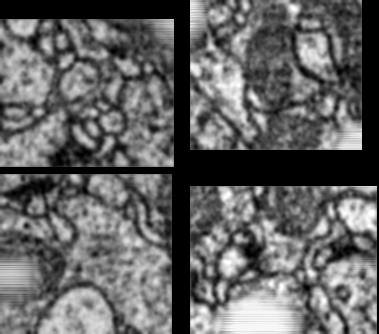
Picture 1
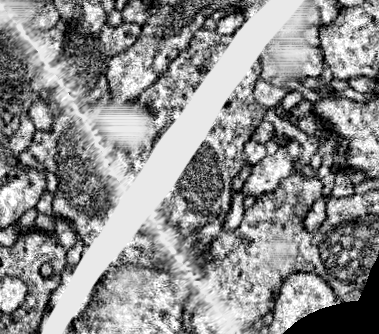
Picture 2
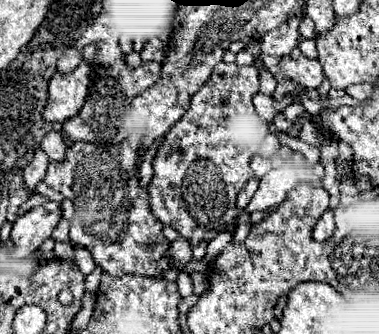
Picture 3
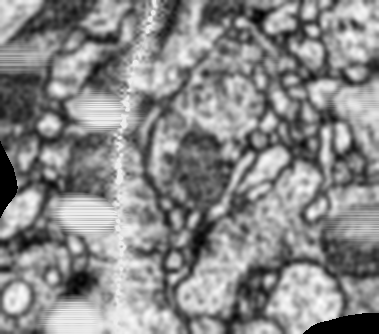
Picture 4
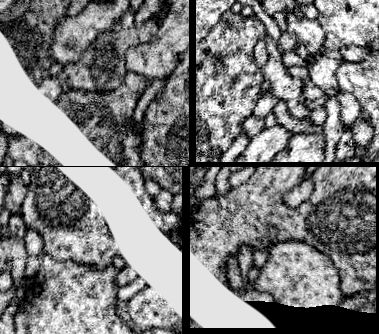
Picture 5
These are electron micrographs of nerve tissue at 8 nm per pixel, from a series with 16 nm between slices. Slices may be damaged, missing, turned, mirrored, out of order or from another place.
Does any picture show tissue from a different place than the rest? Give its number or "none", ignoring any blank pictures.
none

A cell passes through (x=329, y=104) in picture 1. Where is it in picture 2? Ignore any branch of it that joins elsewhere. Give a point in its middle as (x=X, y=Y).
(x=43, y=117)

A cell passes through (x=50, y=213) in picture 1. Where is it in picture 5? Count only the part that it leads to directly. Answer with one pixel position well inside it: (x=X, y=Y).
(x=298, y=196)

